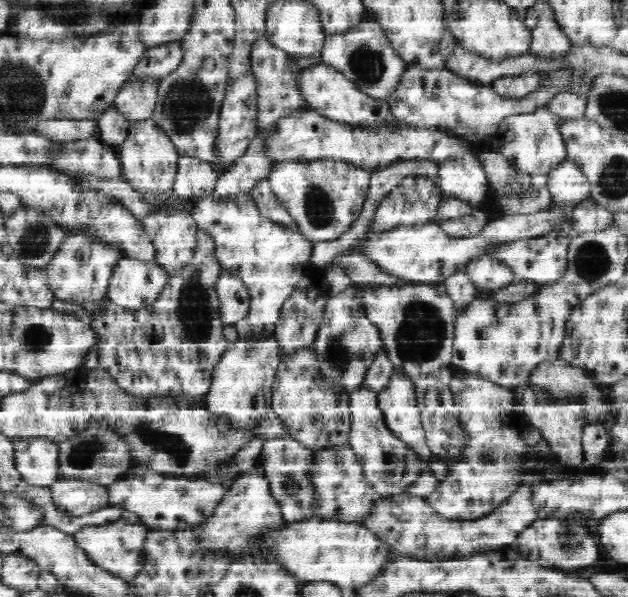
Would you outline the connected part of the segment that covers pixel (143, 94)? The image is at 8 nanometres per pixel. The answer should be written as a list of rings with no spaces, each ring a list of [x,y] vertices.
[[[142,74],[132,76],[120,88],[114,105],[128,117],[128,121],[145,120],[153,117],[155,104],[157,103],[160,76],[154,74]]]

